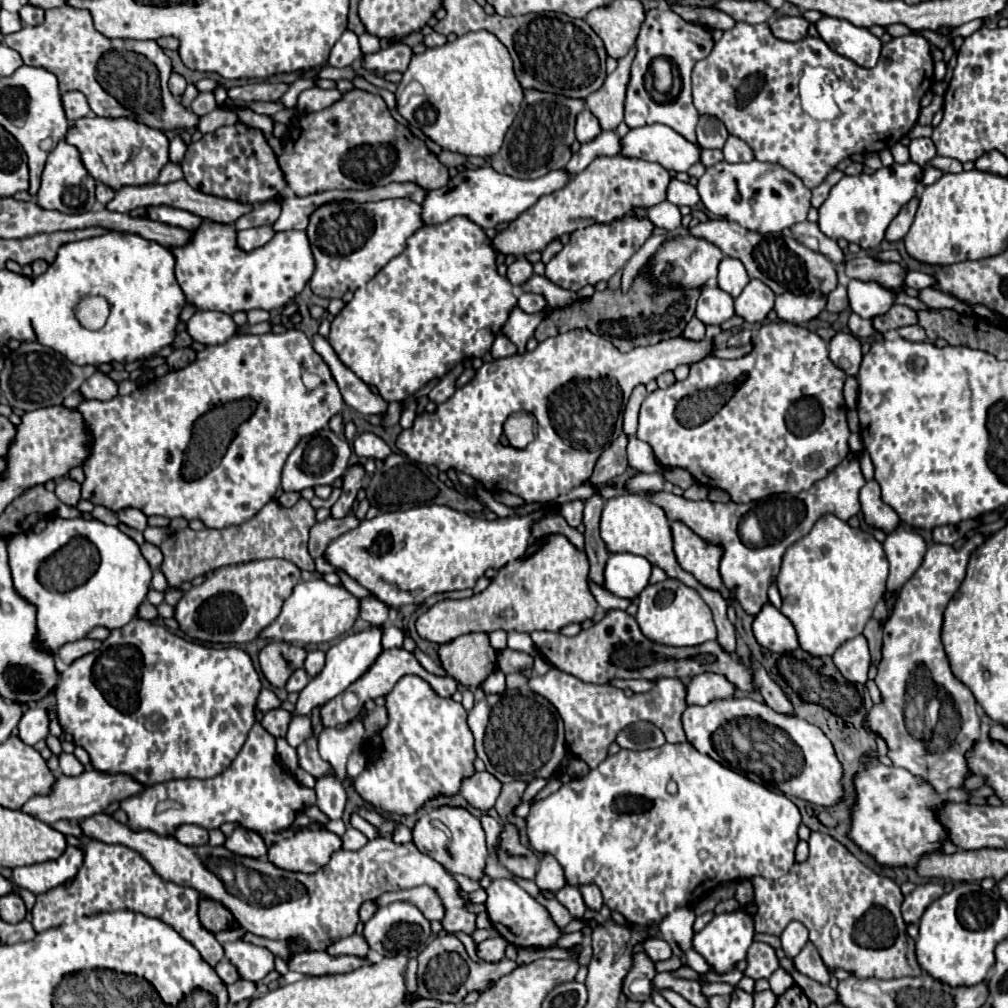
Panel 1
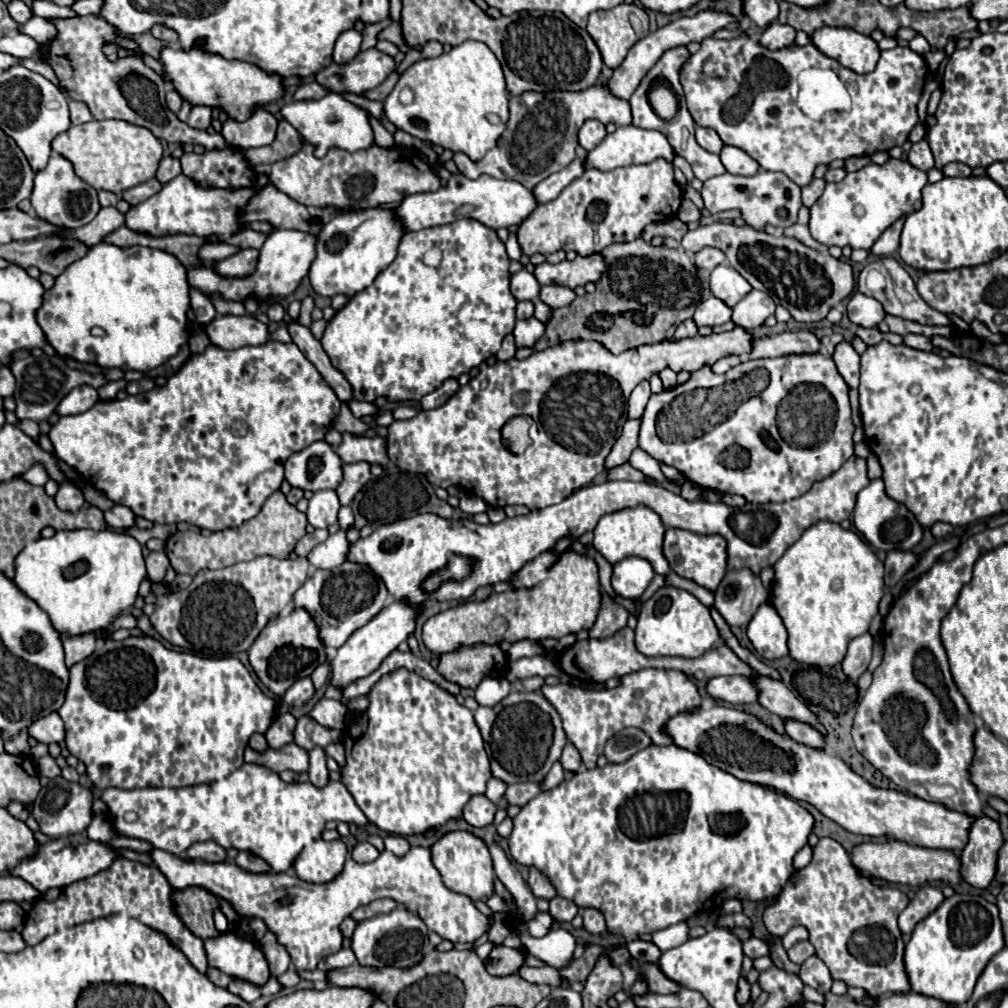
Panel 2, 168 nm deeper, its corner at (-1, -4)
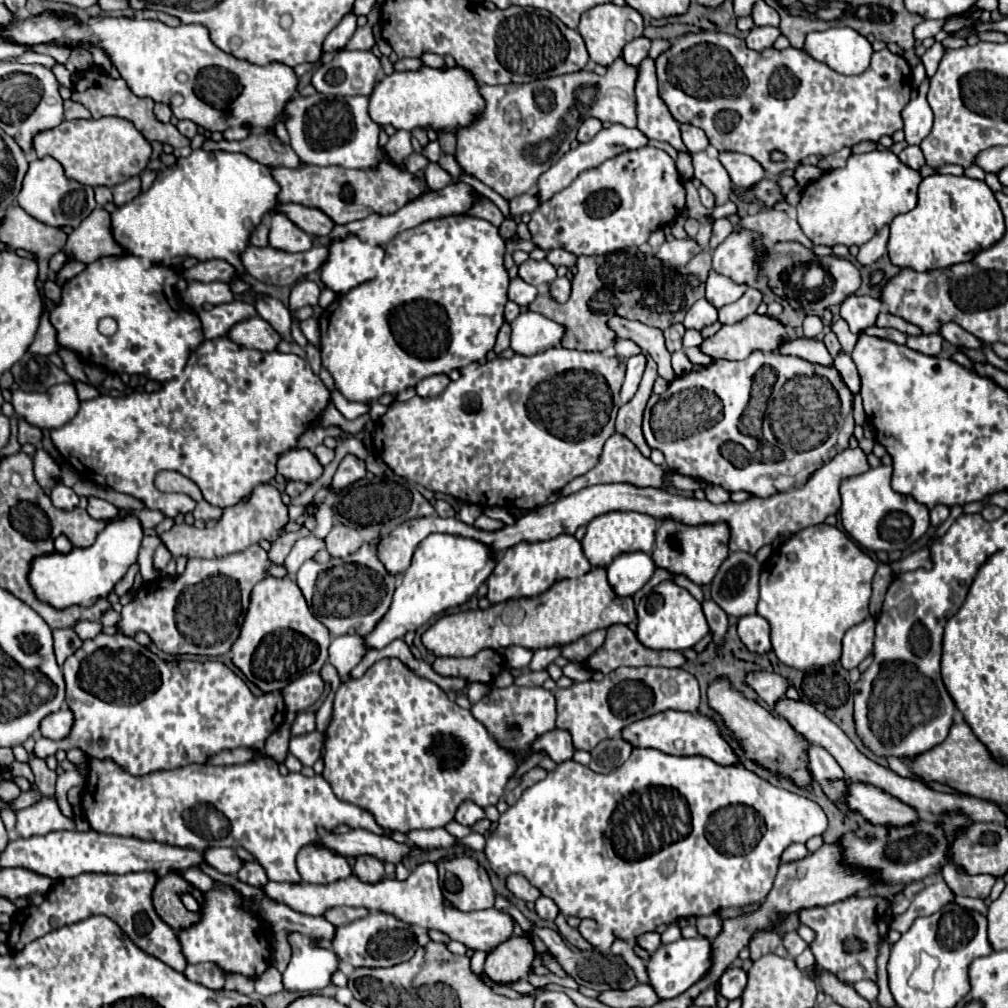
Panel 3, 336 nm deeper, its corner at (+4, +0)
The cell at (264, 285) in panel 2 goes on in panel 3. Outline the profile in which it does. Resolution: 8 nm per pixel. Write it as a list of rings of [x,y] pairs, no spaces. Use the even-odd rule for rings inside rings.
[[[273,214],[269,226],[269,246],[283,252],[305,252],[313,246],[311,236],[297,228],[287,216]]]

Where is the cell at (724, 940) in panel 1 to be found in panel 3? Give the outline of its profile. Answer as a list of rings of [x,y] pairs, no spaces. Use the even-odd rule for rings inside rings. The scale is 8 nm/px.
[[[695,936],[695,938],[679,938],[677,942],[671,944],[661,944],[657,952],[651,954],[647,960],[647,972],[651,986],[655,988],[657,996],[667,1000],[681,996],[687,992],[697,980],[703,980],[709,974],[709,968],[713,966],[713,942],[705,936]]]

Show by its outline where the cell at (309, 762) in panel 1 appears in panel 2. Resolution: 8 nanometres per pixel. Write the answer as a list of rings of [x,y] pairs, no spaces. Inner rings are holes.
[[[294,742],[288,744],[286,748],[280,750],[264,750],[264,752],[256,752],[250,746],[244,752],[244,762],[248,764],[258,764],[258,766],[266,766],[274,772],[282,772],[282,770],[294,770],[294,772],[306,772],[306,764],[308,764],[308,756],[304,748],[298,748]]]

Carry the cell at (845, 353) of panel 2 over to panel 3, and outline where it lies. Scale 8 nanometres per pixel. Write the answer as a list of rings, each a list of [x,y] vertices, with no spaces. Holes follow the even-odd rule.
[[[839,352],[833,360],[833,366],[837,368],[837,372],[841,374],[843,382],[847,384],[847,388],[855,394],[859,392],[859,374],[857,374],[857,366],[851,360],[851,356],[847,352]]]

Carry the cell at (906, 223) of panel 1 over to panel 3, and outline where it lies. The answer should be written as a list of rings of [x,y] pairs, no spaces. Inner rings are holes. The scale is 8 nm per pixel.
[[[889,226],[877,230],[877,234],[859,248],[857,260],[861,264],[873,264],[887,252],[887,242],[889,242]]]

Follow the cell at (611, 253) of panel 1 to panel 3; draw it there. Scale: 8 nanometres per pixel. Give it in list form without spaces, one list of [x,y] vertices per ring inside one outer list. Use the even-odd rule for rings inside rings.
[[[529,258],[527,262],[523,262],[519,266],[519,276],[525,282],[541,288],[543,284],[549,284],[549,282],[553,282],[557,278],[557,268],[553,264],[549,264],[547,260],[539,260],[537,262],[537,260]]]

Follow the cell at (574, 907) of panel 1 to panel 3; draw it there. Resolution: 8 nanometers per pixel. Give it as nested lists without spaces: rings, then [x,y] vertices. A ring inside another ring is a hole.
[[[541,896],[541,898],[535,902],[535,910],[537,910],[537,914],[539,914],[543,920],[555,920],[555,918],[561,914],[561,910],[557,908],[557,904],[555,904],[553,900],[549,900],[547,896]]]

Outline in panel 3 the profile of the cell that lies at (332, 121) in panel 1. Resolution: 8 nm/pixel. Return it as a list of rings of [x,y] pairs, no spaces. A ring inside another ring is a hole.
[[[381,158],[375,168],[367,170],[347,170],[341,166],[313,166],[301,162],[297,168],[271,168],[271,174],[275,182],[281,186],[277,194],[279,202],[299,202],[303,206],[319,208],[335,224],[363,220],[373,212],[391,214],[427,190],[427,182],[423,178],[401,170],[387,158]]]

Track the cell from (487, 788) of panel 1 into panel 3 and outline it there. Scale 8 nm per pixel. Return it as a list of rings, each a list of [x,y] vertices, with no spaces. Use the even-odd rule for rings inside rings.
[[[465,802],[465,804],[461,804],[459,808],[457,808],[457,814],[455,814],[455,820],[459,822],[459,824],[465,824],[465,826],[473,826],[475,822],[479,822],[479,820],[483,820],[485,818],[485,810],[481,808],[481,806],[477,806],[477,804],[473,804],[473,802]]]

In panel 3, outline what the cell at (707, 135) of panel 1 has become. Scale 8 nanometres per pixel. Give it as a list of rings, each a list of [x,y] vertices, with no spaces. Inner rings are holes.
[[[681,124],[681,136],[689,152],[701,152],[709,148],[709,138],[701,128],[695,128],[691,124]]]

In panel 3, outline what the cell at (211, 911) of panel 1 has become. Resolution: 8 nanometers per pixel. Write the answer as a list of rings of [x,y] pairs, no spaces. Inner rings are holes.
[[[175,872],[161,876],[153,888],[153,906],[161,920],[169,924],[173,930],[191,928],[193,924],[197,924],[197,920],[201,920],[199,914],[189,912],[181,902],[181,894],[189,892],[189,888],[191,884]]]

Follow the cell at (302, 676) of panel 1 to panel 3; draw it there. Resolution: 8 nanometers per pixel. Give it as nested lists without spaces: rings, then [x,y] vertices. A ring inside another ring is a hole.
[[[311,672],[305,676],[299,676],[293,680],[293,684],[287,684],[283,688],[283,700],[289,712],[301,712],[307,710],[323,692],[323,680],[319,674]]]

